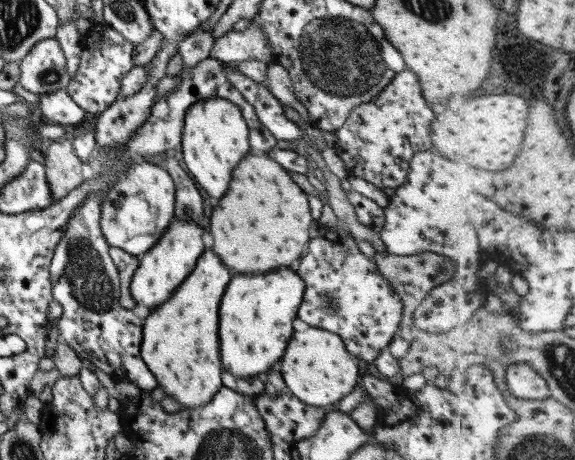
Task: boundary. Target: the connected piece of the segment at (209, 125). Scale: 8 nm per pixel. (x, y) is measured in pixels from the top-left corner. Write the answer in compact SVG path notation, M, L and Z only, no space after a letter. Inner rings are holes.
M223 98L199 100L184 110L183 130L178 148L187 172L211 198L223 196L223 192L227 190L229 172L243 155L252 151L247 138L247 126L240 109Z

